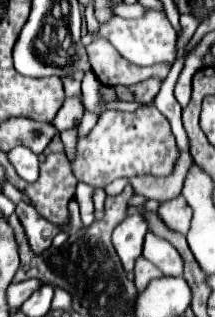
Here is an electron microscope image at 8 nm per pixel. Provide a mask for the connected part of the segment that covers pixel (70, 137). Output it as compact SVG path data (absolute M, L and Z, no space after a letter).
M73 127L73 129L67 129L67 131L61 131L61 141L63 141L63 145L65 145L65 153L71 153L71 151L75 151L77 133L79 133L79 129L77 129L77 127Z

